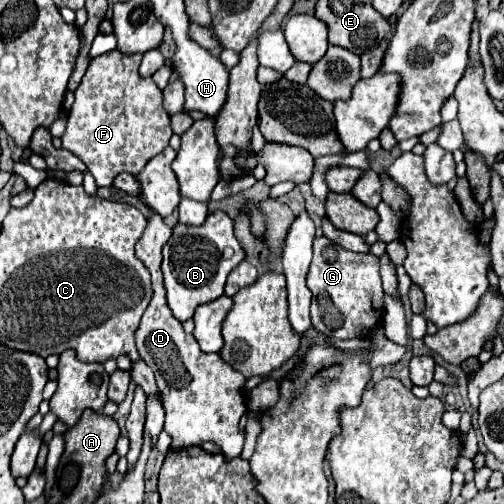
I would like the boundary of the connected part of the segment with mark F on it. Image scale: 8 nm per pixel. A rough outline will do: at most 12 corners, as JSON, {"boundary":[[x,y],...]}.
{"boundary":[[141,54],[91,60],[61,136],[97,186],[169,146]]}

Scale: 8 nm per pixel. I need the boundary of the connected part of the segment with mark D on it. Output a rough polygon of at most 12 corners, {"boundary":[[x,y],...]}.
{"boundary":[[151,210],[135,246],[153,298],[135,332],[173,448],[241,454],[245,376],[171,314]]}

